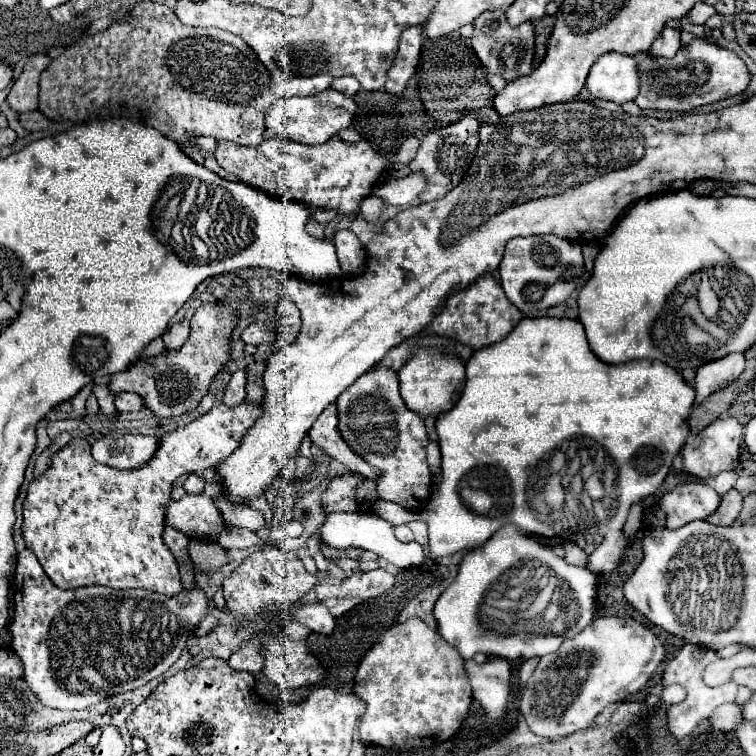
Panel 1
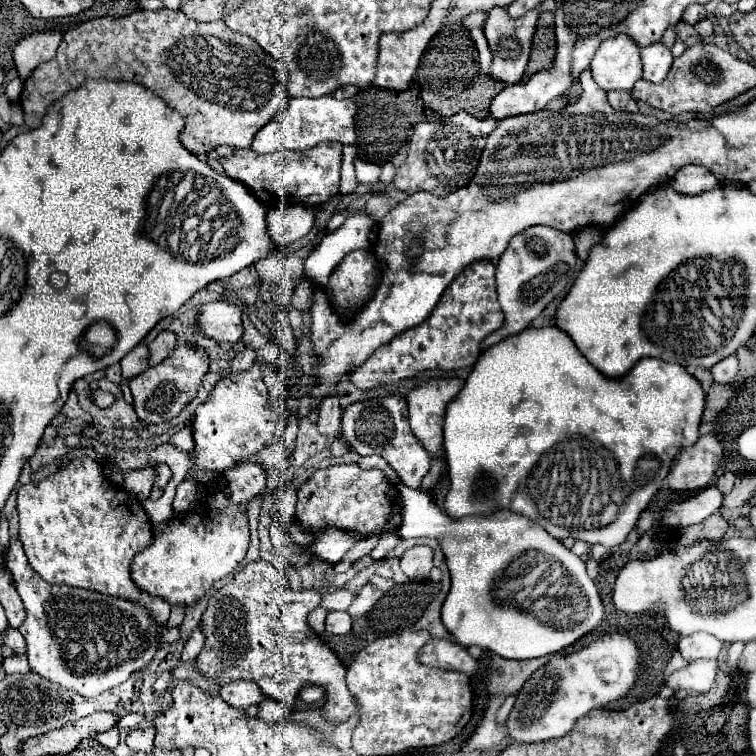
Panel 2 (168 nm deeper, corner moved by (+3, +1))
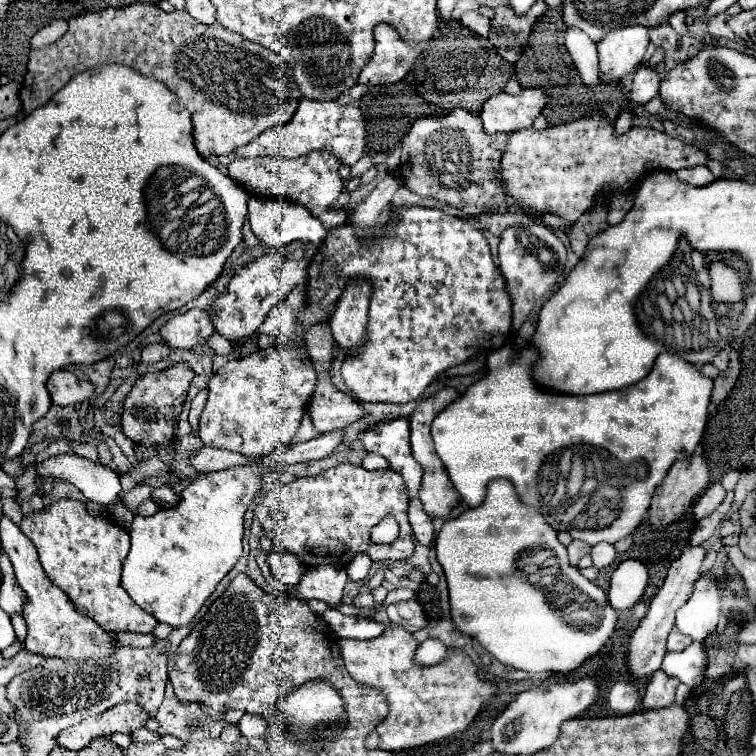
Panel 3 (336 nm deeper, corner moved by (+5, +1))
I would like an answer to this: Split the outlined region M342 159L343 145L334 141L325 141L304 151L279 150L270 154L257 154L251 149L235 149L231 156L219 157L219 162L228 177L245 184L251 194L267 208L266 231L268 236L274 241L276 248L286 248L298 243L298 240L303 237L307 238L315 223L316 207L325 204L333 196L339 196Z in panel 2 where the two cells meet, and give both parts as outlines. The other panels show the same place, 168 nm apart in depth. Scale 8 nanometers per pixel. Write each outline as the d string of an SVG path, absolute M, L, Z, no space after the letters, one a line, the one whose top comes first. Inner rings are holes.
M325 141L304 151L257 154L251 149L235 149L231 156L219 157L219 162L228 177L245 184L267 209L297 204L315 209L333 196L339 196L342 159L343 145Z
M287 205L277 208L269 208L266 212L266 231L269 238L274 241L275 247L286 248L294 245L303 237L307 238L315 223L315 209L305 205Z

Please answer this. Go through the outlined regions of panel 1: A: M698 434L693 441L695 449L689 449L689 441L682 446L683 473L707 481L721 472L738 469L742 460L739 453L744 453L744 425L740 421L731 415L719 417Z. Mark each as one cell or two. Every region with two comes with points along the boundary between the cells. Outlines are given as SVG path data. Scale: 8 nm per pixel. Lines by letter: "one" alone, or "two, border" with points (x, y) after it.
A: one

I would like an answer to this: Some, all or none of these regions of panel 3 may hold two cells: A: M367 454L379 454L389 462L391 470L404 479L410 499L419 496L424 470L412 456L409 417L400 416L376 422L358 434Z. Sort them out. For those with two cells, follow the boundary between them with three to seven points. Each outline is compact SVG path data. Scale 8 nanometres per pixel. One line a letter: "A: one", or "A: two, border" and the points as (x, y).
A: one

